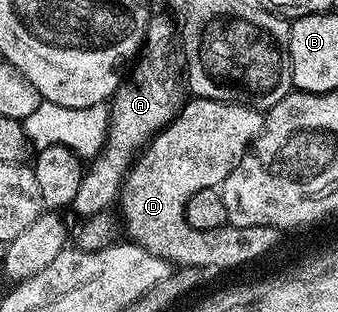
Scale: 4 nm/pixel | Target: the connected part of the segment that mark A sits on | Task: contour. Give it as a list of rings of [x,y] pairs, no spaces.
[[[150,18],[144,44],[132,64],[133,76],[118,86],[108,104],[109,125],[105,132],[105,144],[102,145],[101,152],[93,156],[81,176],[79,193],[75,193],[75,201],[71,205],[79,216],[109,211],[112,203],[114,206],[118,202],[123,180],[142,147],[177,118],[177,113],[183,106],[183,83],[182,80],[180,83],[173,79],[173,35],[175,39],[175,23],[172,18]]]

